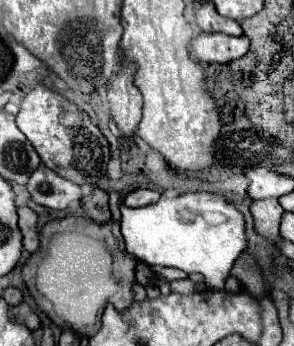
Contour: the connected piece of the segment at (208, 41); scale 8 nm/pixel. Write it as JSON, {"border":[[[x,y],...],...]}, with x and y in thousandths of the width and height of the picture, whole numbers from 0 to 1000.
{"border":[[[687,92],[653,121],[653,162],[680,179],[741,179],[776,185],[803,168],[823,168],[844,150],[850,116],[823,104],[776,104],[748,92]]]}

